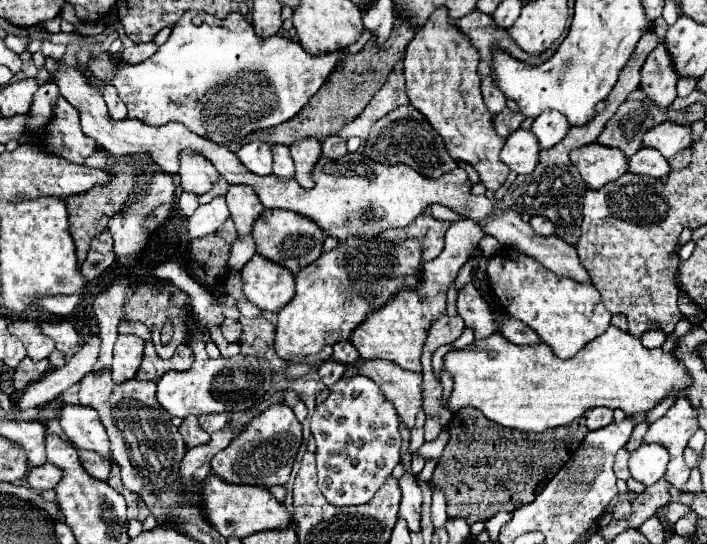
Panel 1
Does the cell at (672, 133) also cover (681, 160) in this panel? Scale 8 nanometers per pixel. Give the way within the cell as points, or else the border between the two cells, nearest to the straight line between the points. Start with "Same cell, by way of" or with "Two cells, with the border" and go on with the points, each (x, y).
Two cells, with the border (668, 159), (671, 159), (673, 158), (673, 156), (676, 156), (677, 152), (680, 152), (681, 150), (684, 150), (688, 147), (692, 147)

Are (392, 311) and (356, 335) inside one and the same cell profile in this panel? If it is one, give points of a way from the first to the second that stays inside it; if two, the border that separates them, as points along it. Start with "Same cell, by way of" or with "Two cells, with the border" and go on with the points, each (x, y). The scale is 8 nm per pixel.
Same cell, by way of (371, 339)

